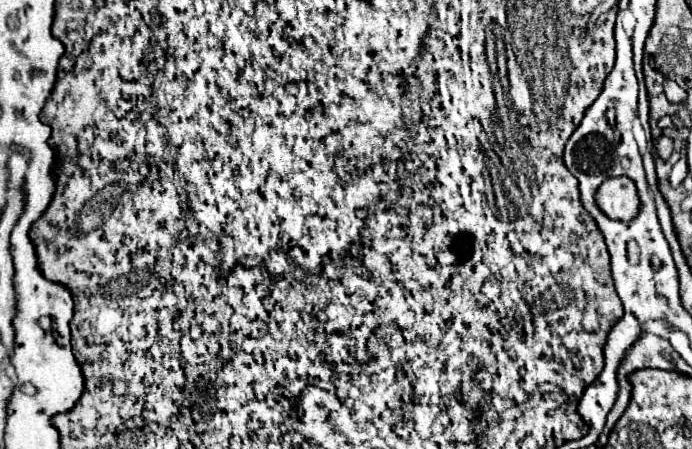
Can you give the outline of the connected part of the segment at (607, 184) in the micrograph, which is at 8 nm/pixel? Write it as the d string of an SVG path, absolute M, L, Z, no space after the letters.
M628 177L606 179L596 193L596 203L608 217L620 221L630 221L640 213L636 183L632 183Z

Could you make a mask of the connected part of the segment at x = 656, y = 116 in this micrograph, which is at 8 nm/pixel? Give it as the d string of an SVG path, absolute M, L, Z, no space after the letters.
M648 93L650 95L650 125L652 125L652 135L654 135L654 139L658 139L660 135L662 135L662 129L658 127L658 121L660 121L660 117L664 117L664 115L668 115L668 107L672 107L668 101L666 101L666 97L662 95L656 95L654 97L654 93Z

